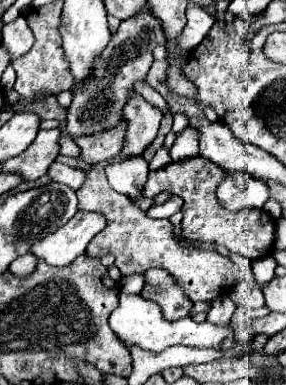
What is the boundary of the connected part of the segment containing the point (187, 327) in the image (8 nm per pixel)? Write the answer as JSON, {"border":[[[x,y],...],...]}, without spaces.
{"border":[[[124,293],[124,303],[118,305],[118,309],[110,315],[110,327],[112,331],[126,343],[126,345],[140,345],[142,349],[160,353],[172,345],[186,345],[186,347],[222,347],[226,339],[234,339],[236,335],[236,325],[230,321],[228,325],[214,325],[210,321],[196,323],[190,317],[180,319],[180,321],[166,321],[160,313],[160,307],[152,301],[142,299],[140,295],[130,295]]]}

